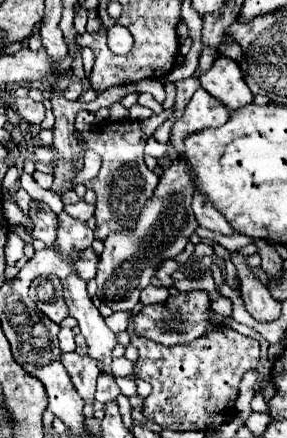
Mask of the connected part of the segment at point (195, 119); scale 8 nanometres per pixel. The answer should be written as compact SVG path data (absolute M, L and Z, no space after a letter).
M197 89L197 93L191 97L183 111L183 117L177 119L171 129L171 145L175 155L181 157L181 145L189 133L205 127L221 127L223 123L227 123L229 113L231 111L225 109L219 99L209 95L205 89Z

